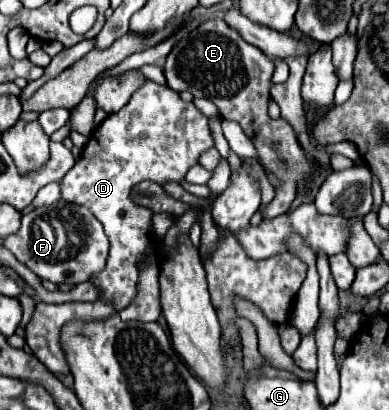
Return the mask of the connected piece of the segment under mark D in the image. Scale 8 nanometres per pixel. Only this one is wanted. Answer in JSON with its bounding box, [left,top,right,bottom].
[62,81,214,309]

